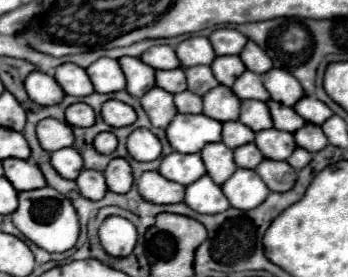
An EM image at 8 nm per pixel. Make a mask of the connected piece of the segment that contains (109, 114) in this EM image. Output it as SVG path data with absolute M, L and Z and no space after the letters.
M107 100L101 108L101 118L105 124L109 124L113 128L123 128L123 126L129 126L137 120L135 110L119 100Z

